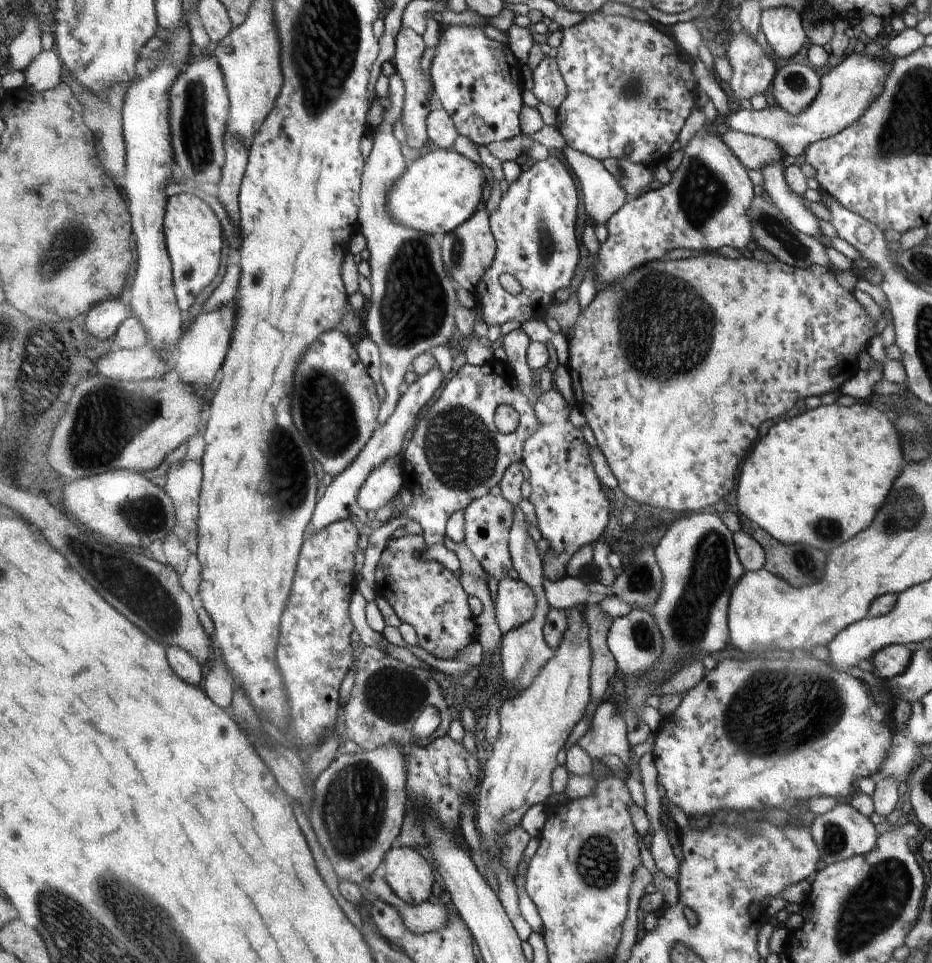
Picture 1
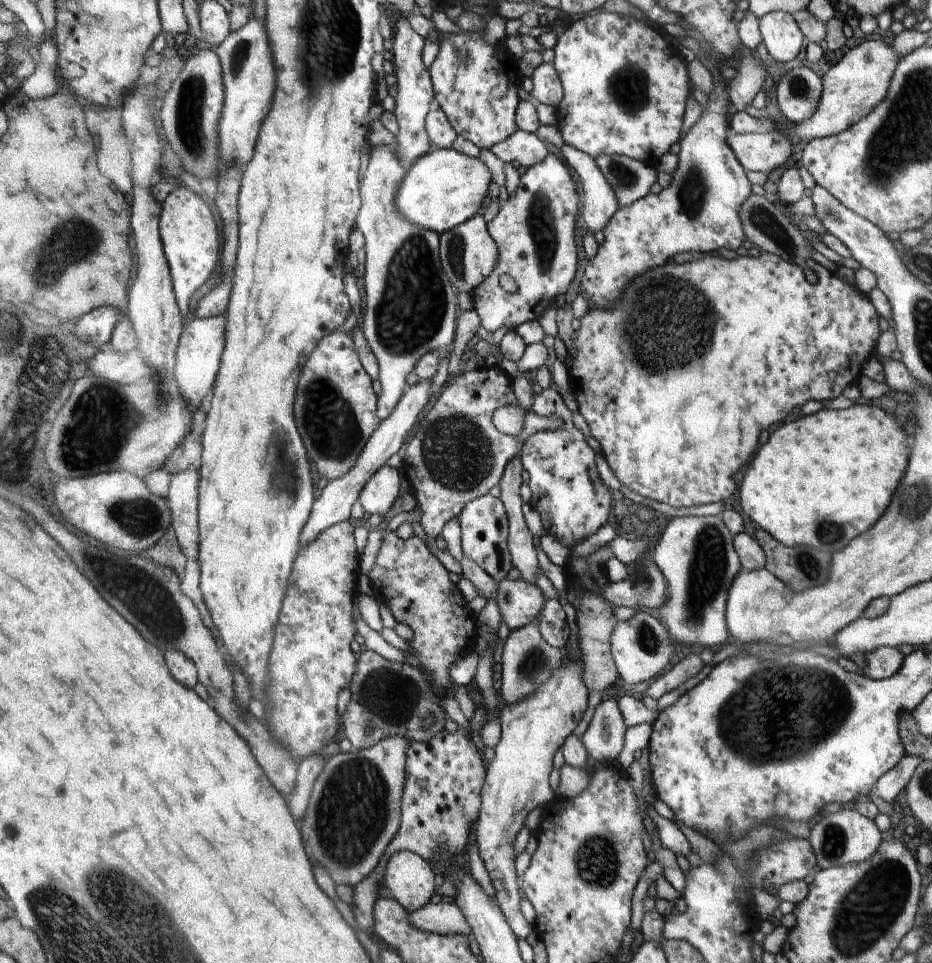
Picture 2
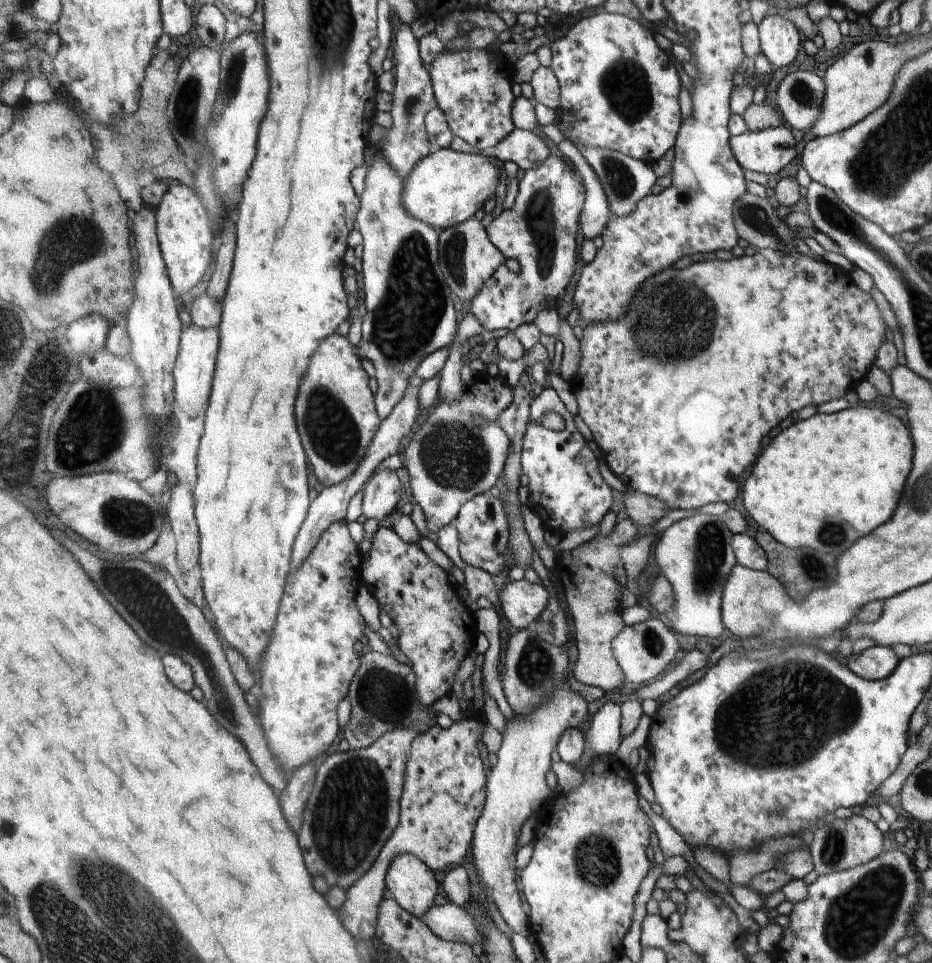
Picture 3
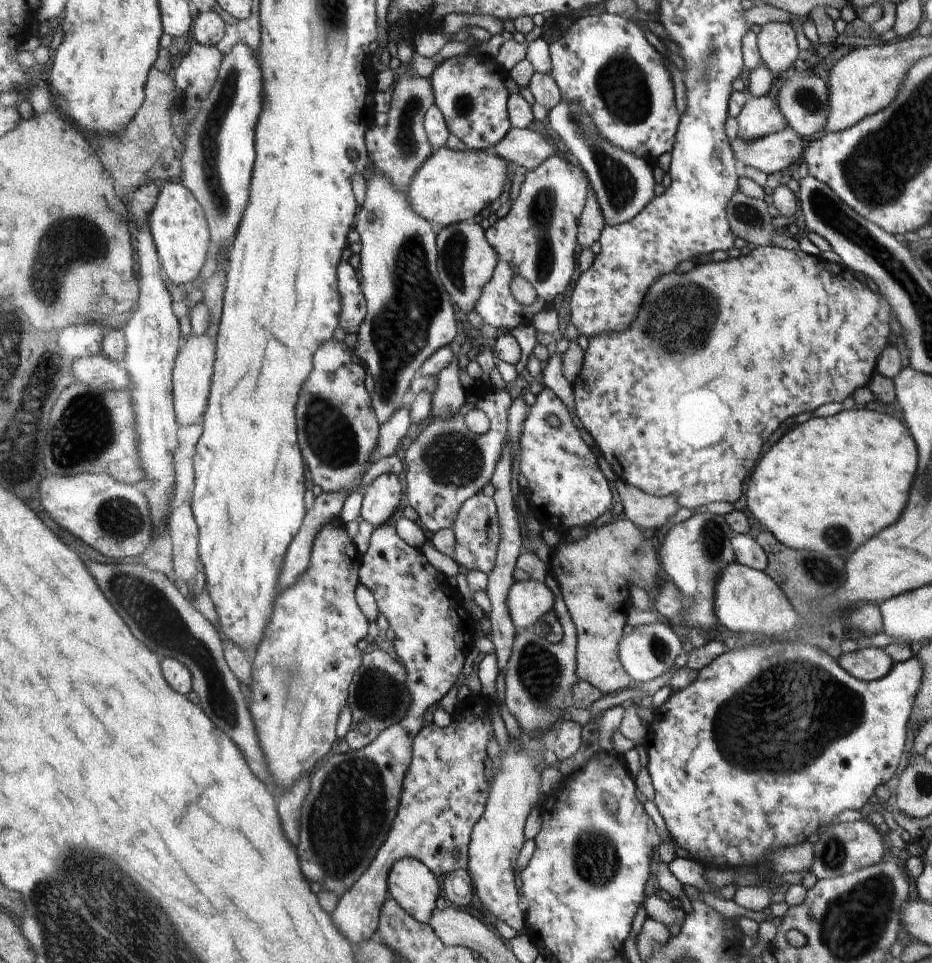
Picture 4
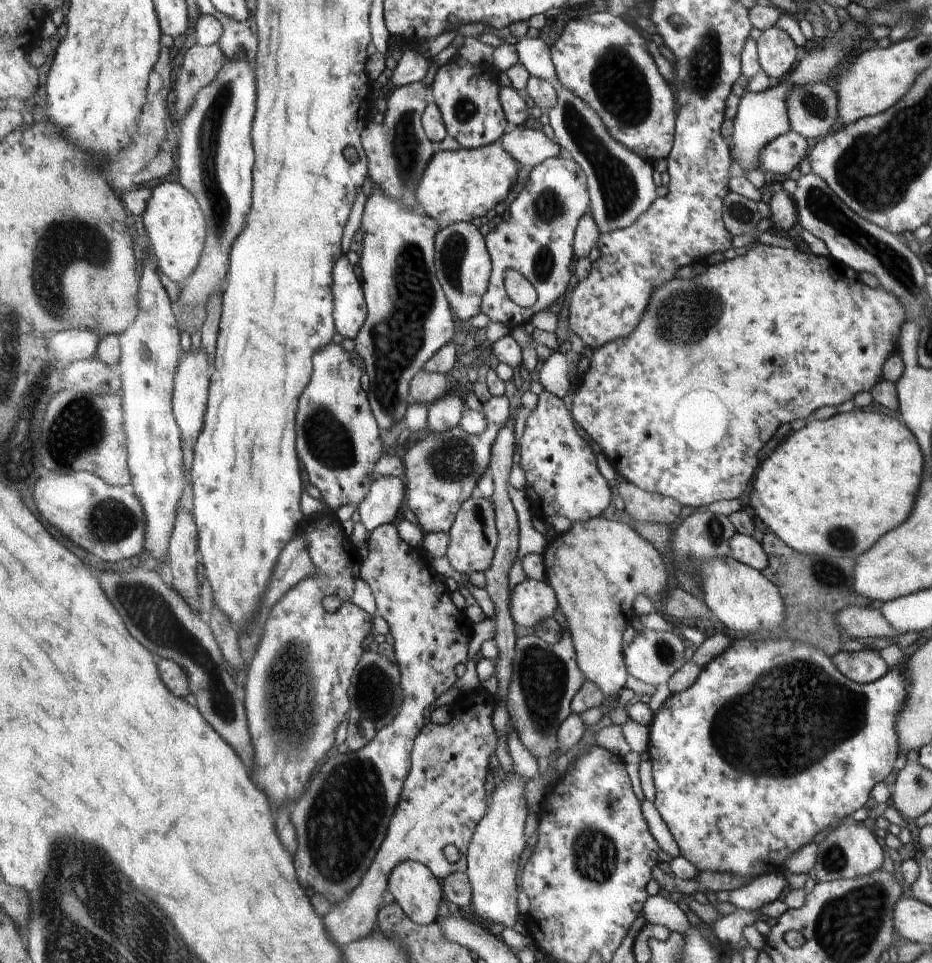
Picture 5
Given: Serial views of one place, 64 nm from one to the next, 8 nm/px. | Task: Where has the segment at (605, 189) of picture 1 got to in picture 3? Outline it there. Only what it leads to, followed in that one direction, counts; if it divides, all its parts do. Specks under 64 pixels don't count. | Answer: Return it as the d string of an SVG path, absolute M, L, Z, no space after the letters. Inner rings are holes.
M563 140L559 144L559 149L564 158L576 166L579 174L583 176L586 186L586 204L584 205L583 217L580 218L580 232L584 240L594 240L600 236L607 222L611 218L608 210L608 198L604 194L604 188L596 176L596 172L590 168L586 158L576 150L576 146L568 140Z

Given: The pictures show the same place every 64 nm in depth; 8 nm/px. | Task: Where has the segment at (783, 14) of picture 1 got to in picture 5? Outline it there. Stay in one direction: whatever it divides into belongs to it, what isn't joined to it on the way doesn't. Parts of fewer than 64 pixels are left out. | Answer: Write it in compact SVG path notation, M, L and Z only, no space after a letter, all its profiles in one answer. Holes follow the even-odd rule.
M771 26L756 33L758 60L762 70L769 78L782 80L790 72L798 58L794 39L779 26Z

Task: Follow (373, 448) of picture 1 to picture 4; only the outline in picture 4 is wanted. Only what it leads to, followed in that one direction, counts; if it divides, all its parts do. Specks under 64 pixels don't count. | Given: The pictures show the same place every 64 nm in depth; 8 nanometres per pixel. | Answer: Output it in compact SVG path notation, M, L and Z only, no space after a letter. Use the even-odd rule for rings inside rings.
M404 407L395 413L390 421L383 424L376 449L376 459L390 456L405 445L404 439L411 424L411 411L408 407ZM342 490L338 494L336 492L322 493L315 498L312 508L308 508L303 528L299 533L296 533L287 550L282 576L279 577L279 592L284 592L289 586L296 584L298 578L308 570L312 542L314 542L318 530L340 515L344 500L349 494L346 490Z

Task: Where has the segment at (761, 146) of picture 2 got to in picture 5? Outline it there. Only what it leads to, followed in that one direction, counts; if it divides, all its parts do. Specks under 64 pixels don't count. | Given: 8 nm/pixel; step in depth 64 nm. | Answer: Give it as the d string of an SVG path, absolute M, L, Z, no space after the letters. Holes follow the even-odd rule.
M796 131L775 138L760 154L760 167L764 172L790 175L808 156L811 142Z

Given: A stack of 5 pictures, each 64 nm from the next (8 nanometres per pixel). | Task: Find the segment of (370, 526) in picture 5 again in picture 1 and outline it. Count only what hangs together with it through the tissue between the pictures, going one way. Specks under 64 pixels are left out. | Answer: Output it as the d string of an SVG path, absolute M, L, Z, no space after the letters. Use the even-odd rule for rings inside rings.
M393 458L388 459L378 468L374 468L372 474L366 478L358 492L357 507L364 508L366 512L376 512L390 501L394 501L404 484L401 465L394 462Z

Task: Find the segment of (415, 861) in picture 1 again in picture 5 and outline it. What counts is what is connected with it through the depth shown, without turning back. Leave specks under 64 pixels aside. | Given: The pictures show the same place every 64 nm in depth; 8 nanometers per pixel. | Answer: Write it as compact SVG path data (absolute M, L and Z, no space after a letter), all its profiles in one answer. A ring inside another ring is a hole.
M404 861L390 874L387 888L416 923L427 925L436 920L443 888L423 863Z

